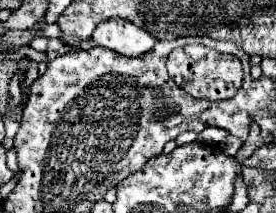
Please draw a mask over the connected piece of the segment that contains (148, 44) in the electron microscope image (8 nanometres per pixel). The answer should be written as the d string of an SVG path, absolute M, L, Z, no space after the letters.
M109 19L97 25L93 33L93 43L111 49L123 57L139 57L153 49L155 39L147 31L135 27L129 21Z

